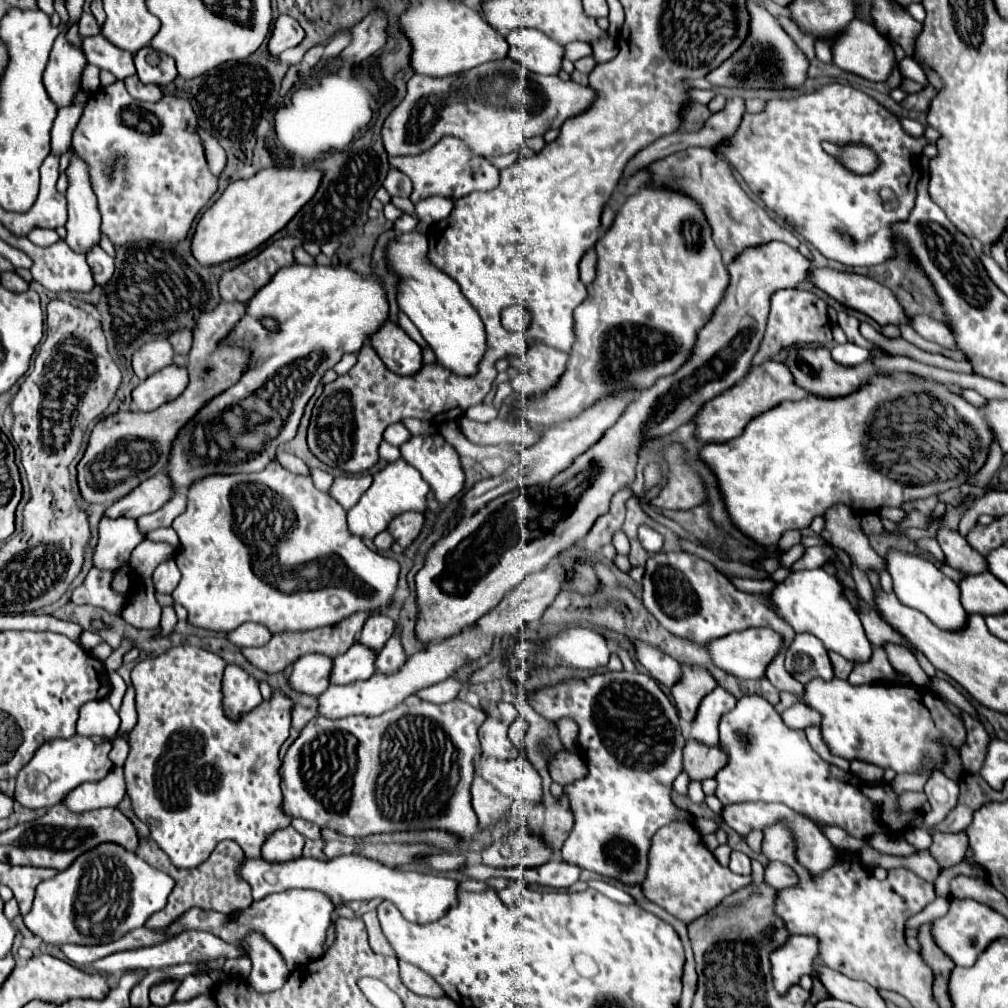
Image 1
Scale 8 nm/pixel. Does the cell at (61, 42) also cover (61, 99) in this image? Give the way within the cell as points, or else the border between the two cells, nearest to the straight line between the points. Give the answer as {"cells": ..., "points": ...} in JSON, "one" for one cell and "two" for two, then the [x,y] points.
{"cells":"one","points":[[59,48],[65,92]]}

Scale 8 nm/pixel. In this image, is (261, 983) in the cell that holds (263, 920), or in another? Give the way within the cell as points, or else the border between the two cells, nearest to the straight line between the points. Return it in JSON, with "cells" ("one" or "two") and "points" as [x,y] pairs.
{"cells":"two","points":[[247,978],[252,970],[252,960],[241,944],[241,940],[252,931],[259,931],[271,942],[281,953],[282,959],[285,959],[290,971]]}

